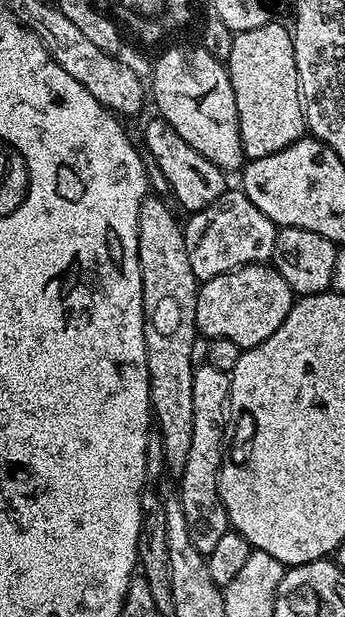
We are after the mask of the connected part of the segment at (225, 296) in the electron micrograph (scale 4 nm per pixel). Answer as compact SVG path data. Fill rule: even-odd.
M251 263L245 267L234 269L230 273L222 273L213 279L203 280L196 292L196 329L207 339L225 339L234 341L242 349L247 349L266 341L282 321L286 321L286 313L290 313L294 302L294 292L290 285L280 276L275 267L263 263Z

